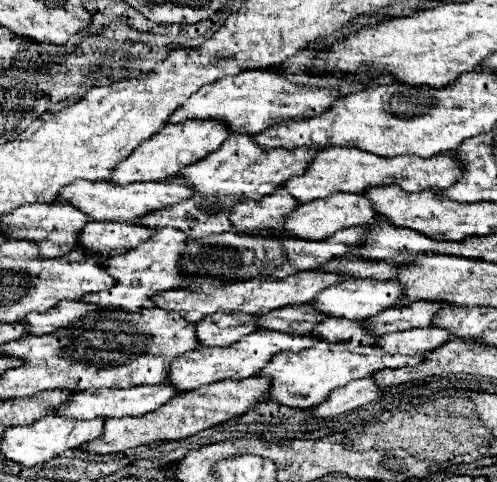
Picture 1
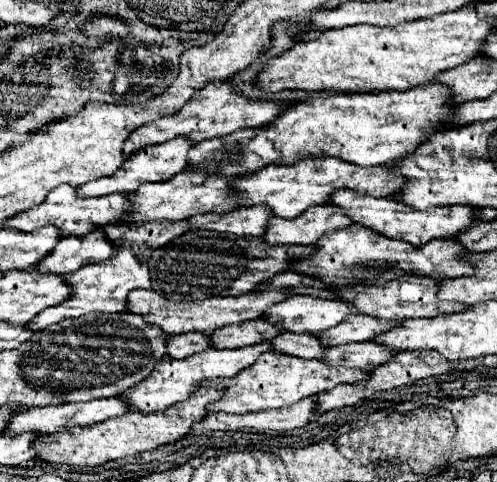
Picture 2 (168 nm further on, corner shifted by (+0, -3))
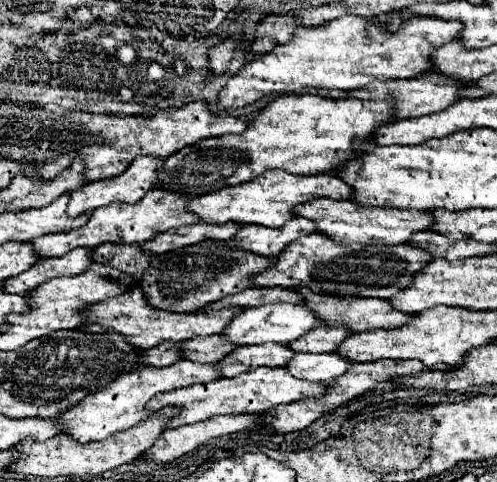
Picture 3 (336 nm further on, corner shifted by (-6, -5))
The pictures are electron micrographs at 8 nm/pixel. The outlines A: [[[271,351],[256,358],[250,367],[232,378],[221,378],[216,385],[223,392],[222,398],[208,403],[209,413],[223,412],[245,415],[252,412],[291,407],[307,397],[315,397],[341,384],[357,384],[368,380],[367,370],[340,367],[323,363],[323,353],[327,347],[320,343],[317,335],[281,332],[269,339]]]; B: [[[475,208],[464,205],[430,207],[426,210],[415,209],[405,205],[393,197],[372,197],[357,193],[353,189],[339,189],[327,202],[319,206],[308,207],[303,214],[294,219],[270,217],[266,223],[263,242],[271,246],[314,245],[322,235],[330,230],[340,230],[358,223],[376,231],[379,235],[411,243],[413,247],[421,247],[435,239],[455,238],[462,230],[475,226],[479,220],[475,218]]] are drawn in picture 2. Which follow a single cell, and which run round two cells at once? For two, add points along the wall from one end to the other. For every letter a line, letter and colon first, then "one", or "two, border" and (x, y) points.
A: two, border (271, 350), (275, 349), (283, 354), (295, 355), (301, 358), (320, 358), (322, 360)
B: two, border (326, 203), (337, 206), (352, 224)

